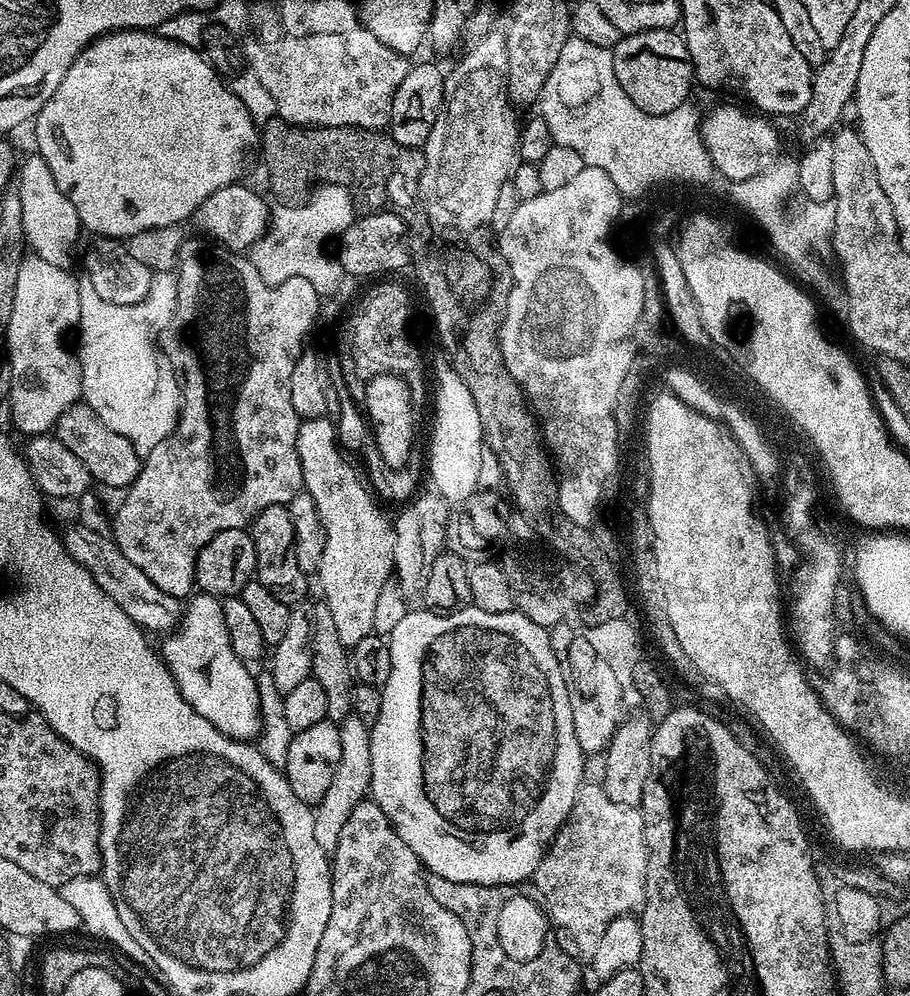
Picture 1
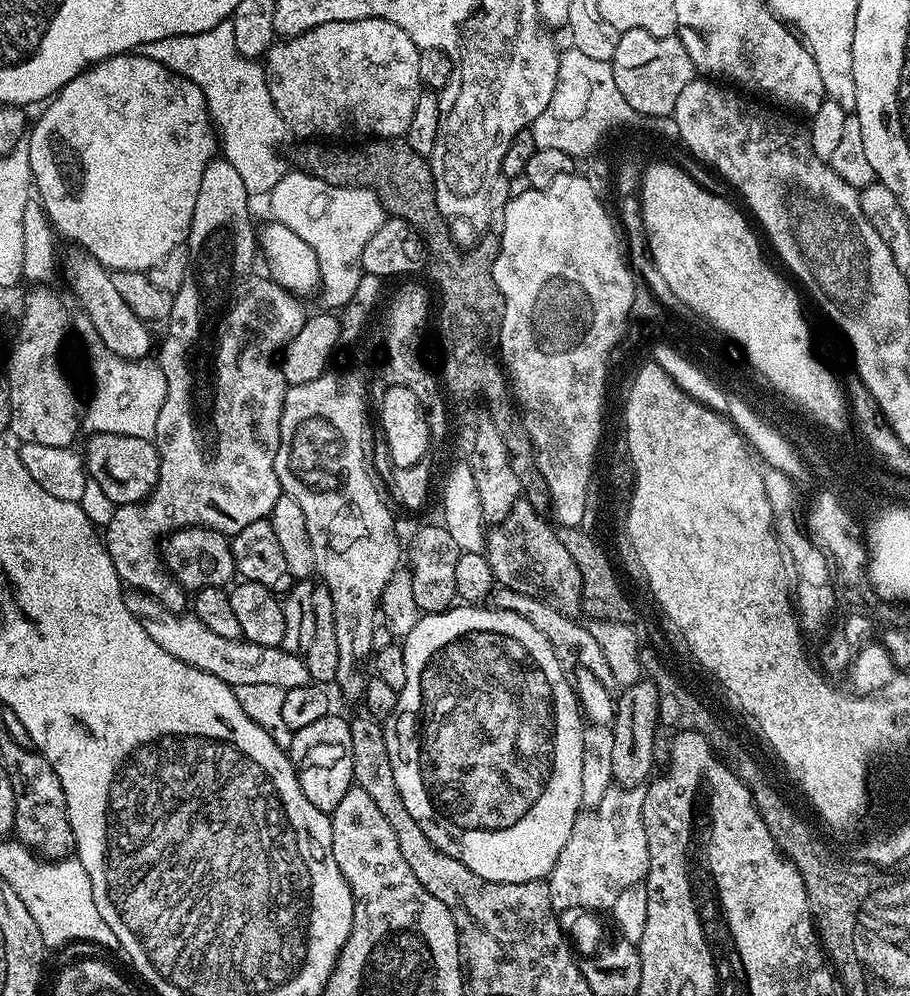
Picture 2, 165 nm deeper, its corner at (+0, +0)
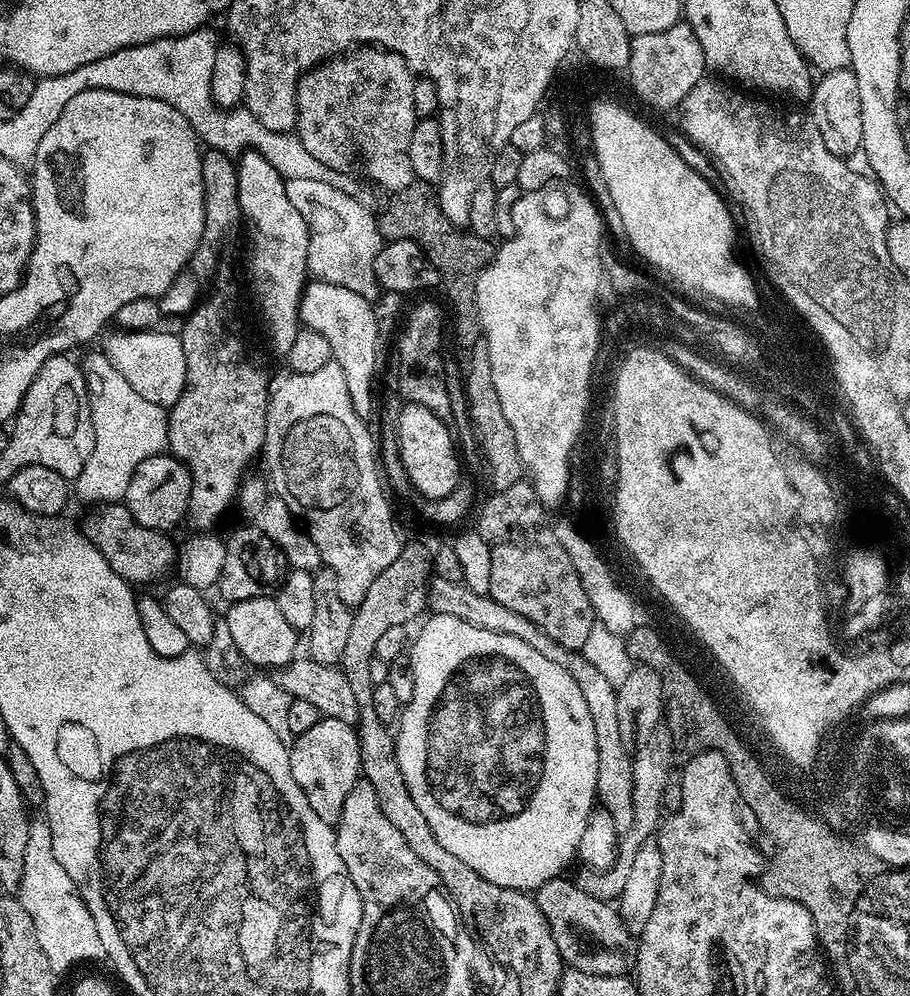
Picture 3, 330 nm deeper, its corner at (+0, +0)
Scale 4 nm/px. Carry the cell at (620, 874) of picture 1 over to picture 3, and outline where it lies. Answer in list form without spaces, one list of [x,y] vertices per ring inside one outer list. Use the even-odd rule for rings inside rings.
[[[649,746],[635,753],[632,762],[632,774],[634,776],[634,792],[632,794],[632,809],[636,817],[632,827],[623,833],[618,844],[616,863],[603,870],[584,870],[578,877],[578,883],[586,894],[594,894],[594,898],[609,902],[619,901],[622,894],[622,886],[626,886],[626,878],[630,874],[630,862],[634,862],[634,854],[657,831],[661,823],[660,807],[664,804],[664,779],[668,776],[668,756],[657,746]]]

